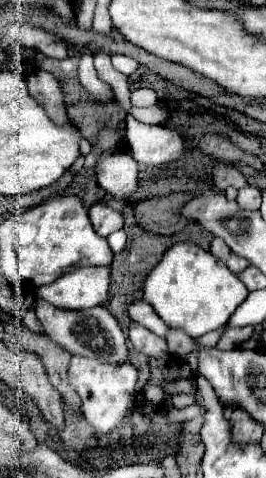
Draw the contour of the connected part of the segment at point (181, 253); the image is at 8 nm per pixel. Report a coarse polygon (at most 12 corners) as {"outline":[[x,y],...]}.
{"outline":[[172,245],[144,283],[168,327],[224,327],[248,293],[220,259]]}

